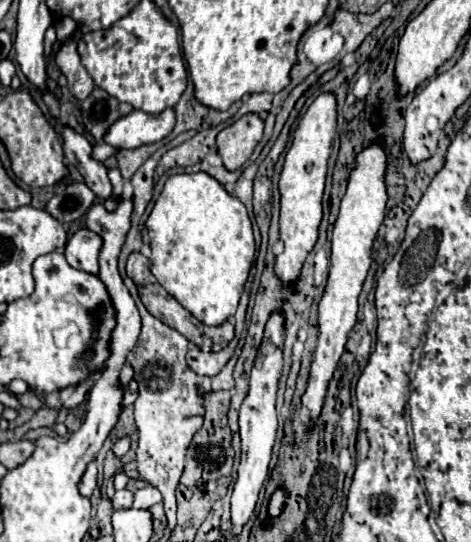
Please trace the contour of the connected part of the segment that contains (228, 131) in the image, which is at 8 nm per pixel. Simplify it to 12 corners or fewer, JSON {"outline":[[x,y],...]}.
{"outline":[[246,113],[224,127],[218,155],[240,169],[262,139],[264,121]]}

